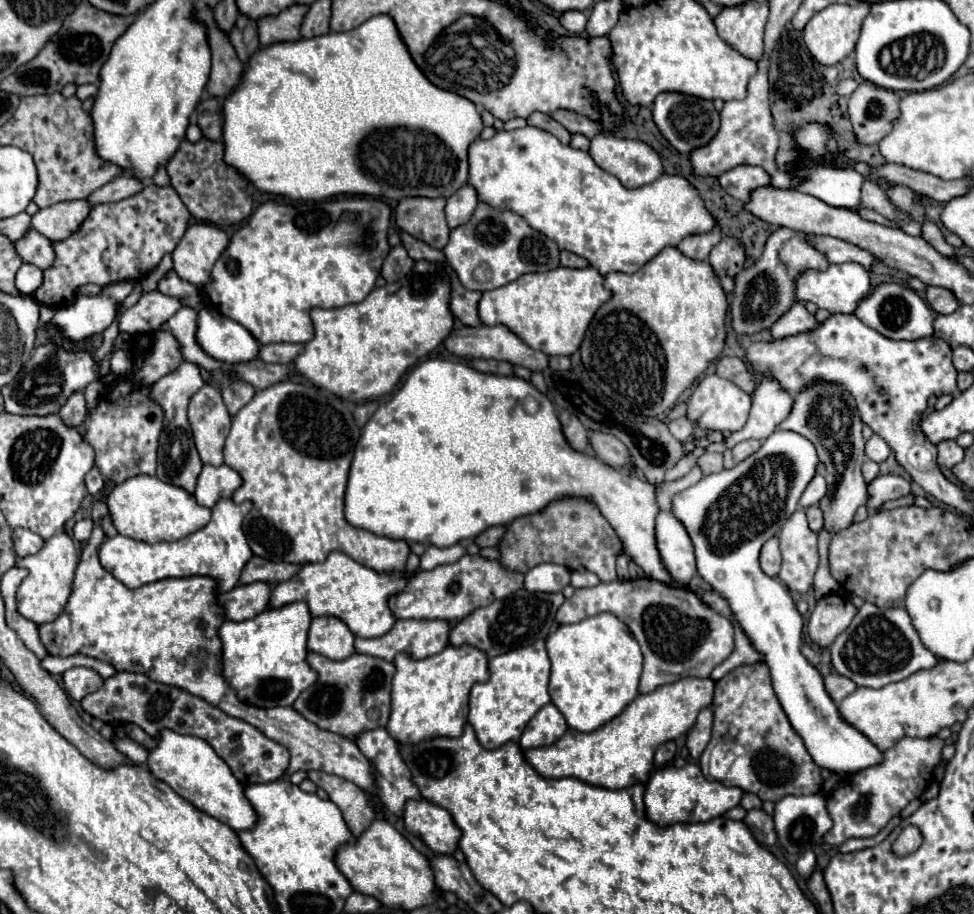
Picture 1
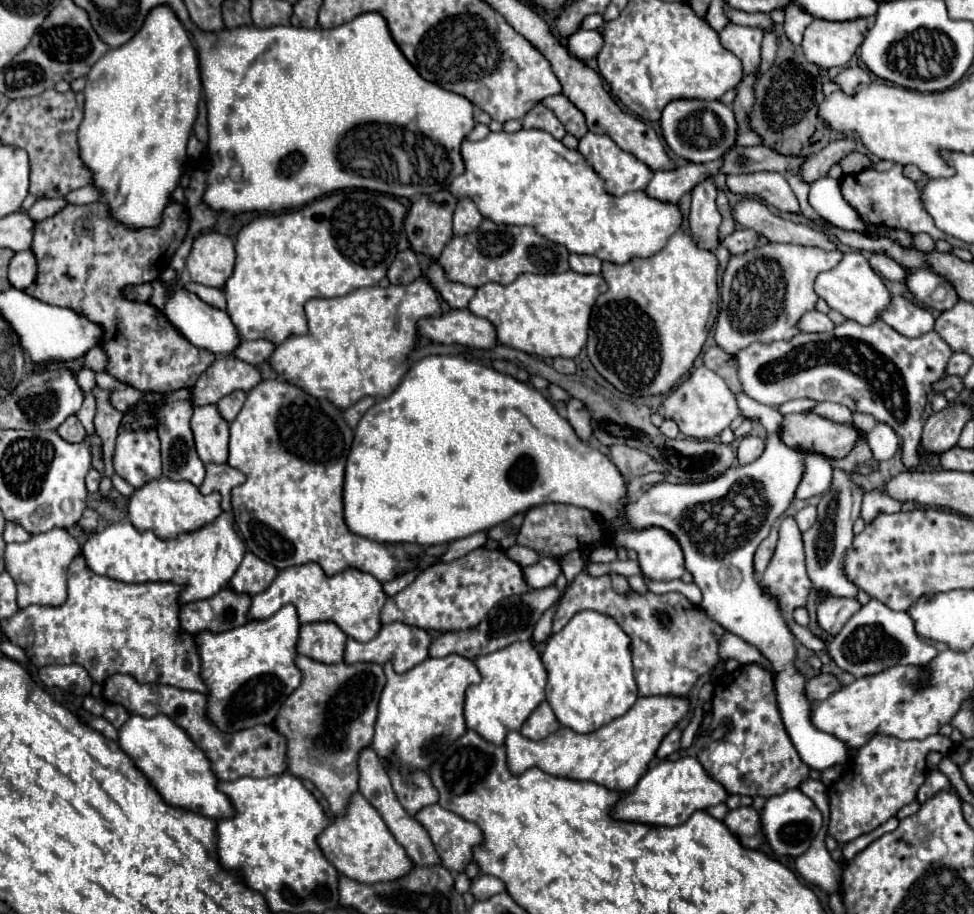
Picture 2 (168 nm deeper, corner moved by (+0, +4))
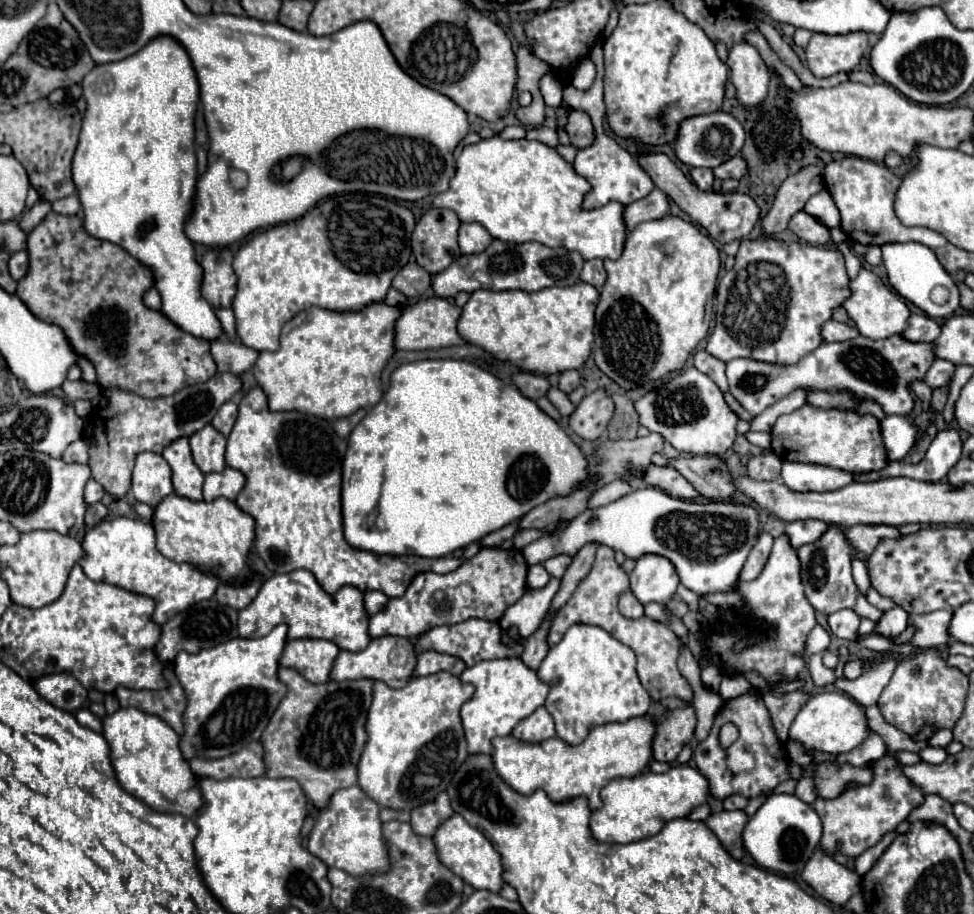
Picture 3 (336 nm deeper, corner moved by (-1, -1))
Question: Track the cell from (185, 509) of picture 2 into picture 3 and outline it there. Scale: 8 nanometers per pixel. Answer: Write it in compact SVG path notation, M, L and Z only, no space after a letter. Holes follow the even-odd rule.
M177 494L167 496L153 514L159 552L173 562L193 564L227 584L247 584L253 576L249 552L255 540L255 520L227 498L213 502L193 502Z

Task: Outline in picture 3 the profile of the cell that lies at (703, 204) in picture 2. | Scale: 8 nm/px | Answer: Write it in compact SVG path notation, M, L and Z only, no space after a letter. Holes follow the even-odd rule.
M691 168L689 174L691 174L691 178L699 190L703 190L703 192L711 190L711 184L713 184L711 168Z

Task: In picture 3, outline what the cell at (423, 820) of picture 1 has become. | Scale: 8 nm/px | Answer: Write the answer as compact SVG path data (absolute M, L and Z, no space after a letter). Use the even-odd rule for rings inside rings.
M453 814L449 820L445 820L439 830L433 836L433 842L437 846L437 852L441 854L441 862L449 866L459 878L463 878L467 884L471 884L475 890L489 890L499 892L503 888L503 866L501 866L501 854L493 848L493 844L477 830L473 828L463 816Z

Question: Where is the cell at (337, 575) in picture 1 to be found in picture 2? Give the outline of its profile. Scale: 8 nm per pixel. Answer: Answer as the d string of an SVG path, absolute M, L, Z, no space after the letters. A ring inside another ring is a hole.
M306 563L280 571L276 581L266 591L254 595L250 619L268 619L282 605L290 603L298 609L300 623L334 621L348 637L354 637L356 641L370 641L382 629L380 611L386 599L388 597L382 589L382 583L370 573L346 567L344 571L328 577L318 563Z

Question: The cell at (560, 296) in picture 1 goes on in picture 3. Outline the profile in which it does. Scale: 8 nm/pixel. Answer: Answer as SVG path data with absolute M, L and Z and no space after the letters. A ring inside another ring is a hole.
M583 282L565 288L551 286L539 292L475 290L467 300L467 304L463 306L461 318L457 322L457 330L465 342L483 348L497 360L511 362L521 370L535 372L535 374L561 374L565 370L581 368L591 354L597 300L599 300L599 290Z

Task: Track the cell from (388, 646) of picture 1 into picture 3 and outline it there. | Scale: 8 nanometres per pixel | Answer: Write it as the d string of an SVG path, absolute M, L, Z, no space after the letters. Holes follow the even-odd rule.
M381 636L381 638L373 638L369 642L369 646L361 652L339 652L339 656L333 662L333 668L329 672L329 680L333 682L345 682L345 680L361 680L361 678L369 678L369 680L381 680L385 682L389 688L403 688L417 664L417 656L415 656L415 648L407 638L397 638L397 636Z

